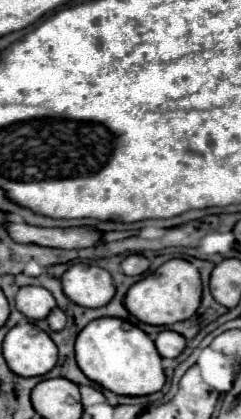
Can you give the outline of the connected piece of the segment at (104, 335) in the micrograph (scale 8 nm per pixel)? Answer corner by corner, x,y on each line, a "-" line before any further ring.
118,317
94,319
78,333
76,361
90,381
118,395
150,395
160,391
166,383
162,357
154,341
140,327

